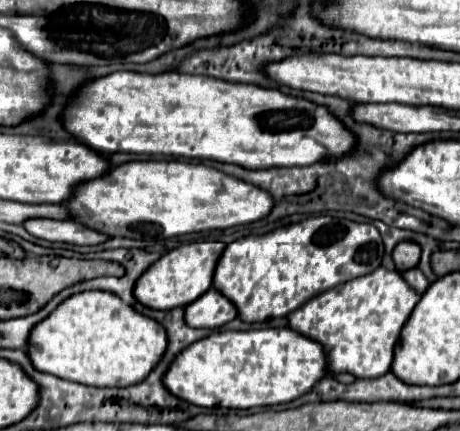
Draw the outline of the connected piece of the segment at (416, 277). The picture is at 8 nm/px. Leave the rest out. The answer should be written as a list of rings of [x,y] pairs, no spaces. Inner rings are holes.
[[[413,267],[413,269],[405,271],[405,273],[403,273],[403,277],[405,277],[405,281],[407,281],[415,291],[419,291],[419,293],[425,293],[425,289],[429,287],[427,277],[425,277],[425,275],[423,275],[423,271],[421,271],[421,269],[417,269],[417,267]]]

